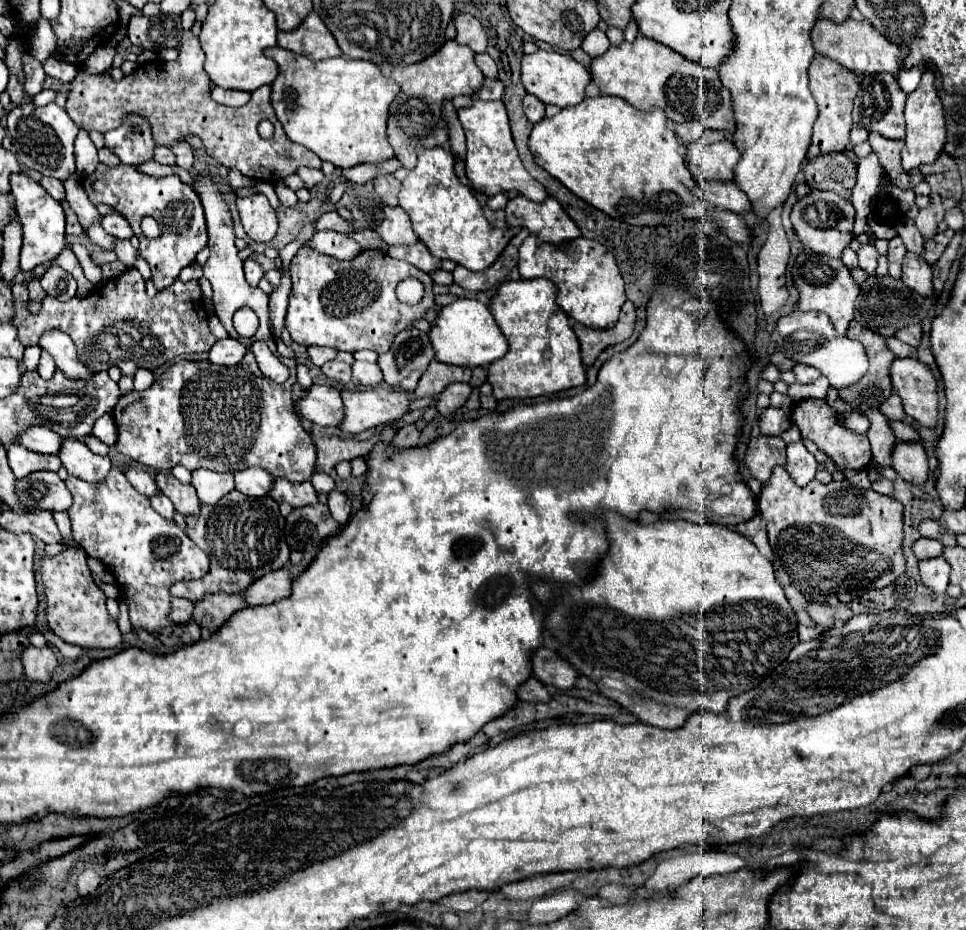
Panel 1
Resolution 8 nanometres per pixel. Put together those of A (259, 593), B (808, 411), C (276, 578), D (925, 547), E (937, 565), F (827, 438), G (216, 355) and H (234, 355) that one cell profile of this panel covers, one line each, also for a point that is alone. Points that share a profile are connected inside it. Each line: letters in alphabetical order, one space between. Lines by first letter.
A C
B F
D
E
G H

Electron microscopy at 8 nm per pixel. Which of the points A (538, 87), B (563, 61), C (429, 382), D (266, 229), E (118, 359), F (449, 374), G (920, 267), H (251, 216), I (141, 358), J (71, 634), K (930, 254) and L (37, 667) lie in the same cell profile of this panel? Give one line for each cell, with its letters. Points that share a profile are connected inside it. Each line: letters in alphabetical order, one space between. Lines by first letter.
A B
C F
D H
E I
G
J
K
L

